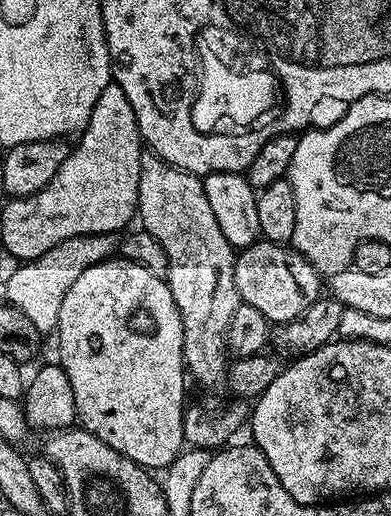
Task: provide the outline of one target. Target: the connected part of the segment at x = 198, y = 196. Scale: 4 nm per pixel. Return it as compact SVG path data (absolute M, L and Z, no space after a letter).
M145 153L141 156L141 172L139 173L139 197L137 198L137 215L140 226L159 245L163 245L163 253L167 257L164 280L171 289L171 297L179 309L179 317L183 325L183 349L185 350L185 366L188 374L201 387L221 387L225 381L227 370L227 340L229 326L235 317L235 309L242 303L239 289L235 289L235 249L223 237L223 229L219 229L219 221L215 221L215 213L211 213L211 205L207 202L205 185L200 175L192 175L157 155Z

